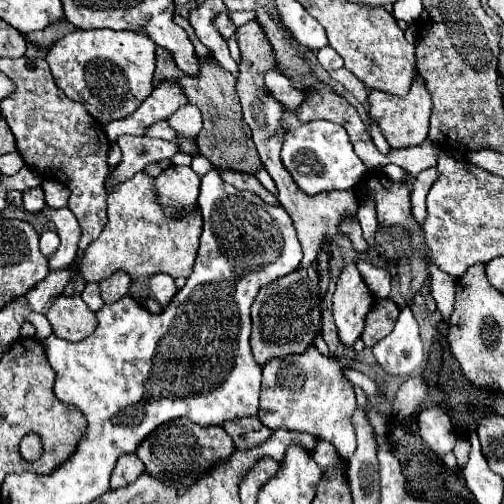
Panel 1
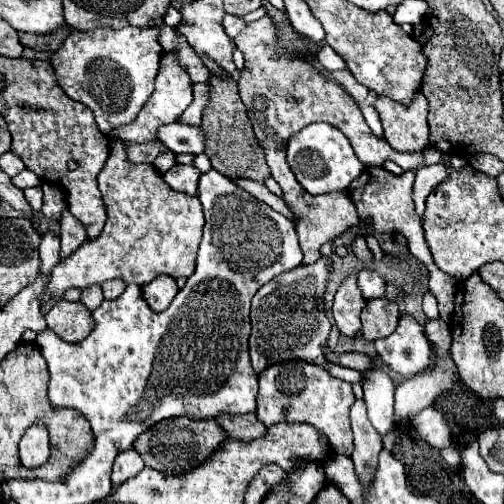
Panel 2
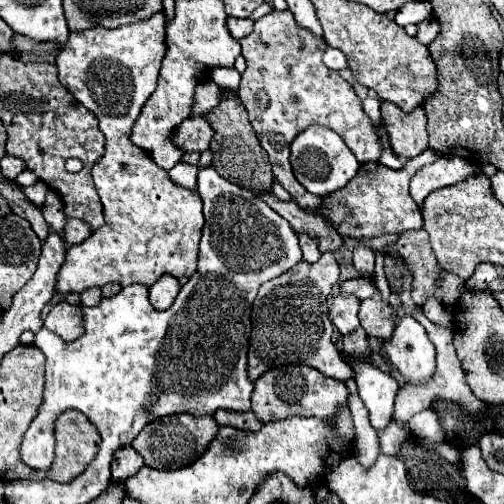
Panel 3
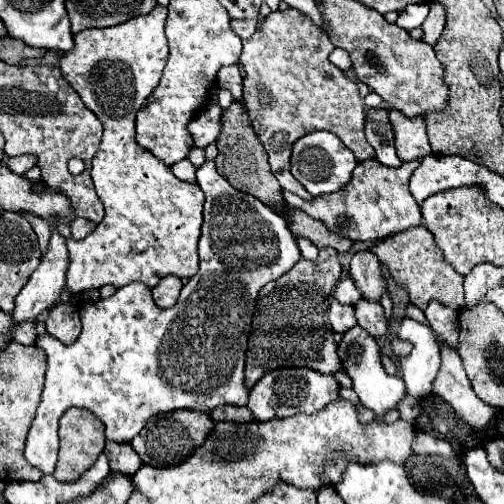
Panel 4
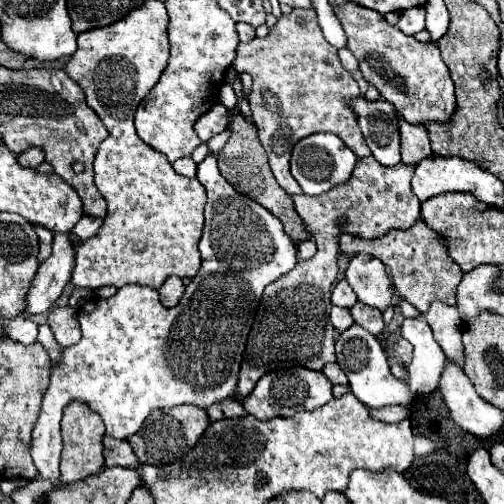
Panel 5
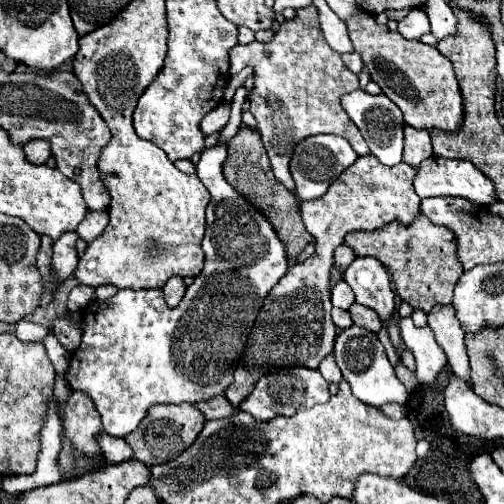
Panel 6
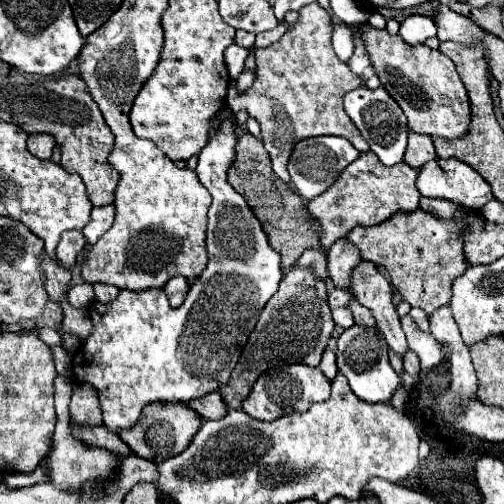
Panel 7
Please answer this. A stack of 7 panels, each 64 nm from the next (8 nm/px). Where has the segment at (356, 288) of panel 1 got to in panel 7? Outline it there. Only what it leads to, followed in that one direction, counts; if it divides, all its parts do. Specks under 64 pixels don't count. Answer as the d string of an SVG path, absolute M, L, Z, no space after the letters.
M334 308L334 310L332 310L332 318L334 318L334 322L336 322L340 328L350 328L350 326L354 324L354 318L352 318L350 308Z

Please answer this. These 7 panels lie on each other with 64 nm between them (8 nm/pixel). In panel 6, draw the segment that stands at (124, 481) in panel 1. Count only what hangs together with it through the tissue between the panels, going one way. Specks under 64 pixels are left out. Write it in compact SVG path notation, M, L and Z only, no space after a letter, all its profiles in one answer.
M102 432L98 434L98 444L102 446L102 456L106 464L120 464L132 460L132 448L126 444L124 438L114 438Z

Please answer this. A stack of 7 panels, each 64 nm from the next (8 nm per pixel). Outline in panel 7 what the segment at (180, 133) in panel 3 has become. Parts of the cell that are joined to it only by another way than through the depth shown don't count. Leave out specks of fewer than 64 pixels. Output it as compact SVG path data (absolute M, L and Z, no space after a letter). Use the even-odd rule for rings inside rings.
M318 2L300 8L298 14L300 14L298 22L288 26L288 30L278 42L254 50L254 58L256 58L254 84L244 94L238 94L236 86L232 84L226 96L226 104L232 110L222 108L222 114L218 118L212 118L212 130L218 130L220 124L232 116L232 112L246 108L248 114L254 116L260 124L262 142L266 152L270 154L274 174L286 184L290 184L290 176L286 168L288 158L292 154L294 144L304 138L334 134L350 140L352 146L360 152L370 150L368 142L362 138L362 134L358 132L358 128L342 108L342 96L358 88L362 80L332 50L330 14ZM268 94L282 94L282 96L274 96L274 100L270 102Z

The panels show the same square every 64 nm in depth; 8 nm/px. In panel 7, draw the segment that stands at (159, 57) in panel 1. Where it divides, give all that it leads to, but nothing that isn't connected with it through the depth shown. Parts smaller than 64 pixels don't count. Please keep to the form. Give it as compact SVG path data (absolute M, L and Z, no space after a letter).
M244 132L242 136L238 136L236 156L228 168L228 182L238 194L242 194L248 200L254 214L260 218L260 222L270 238L270 244L282 256L284 270L292 268L304 250L308 250L308 248L322 250L320 236L316 232L316 226L312 226L314 222L310 220L310 216L302 204L302 198L288 184L280 182L280 178L274 176L270 156L268 156L268 152L264 152L262 140L254 138L250 132Z

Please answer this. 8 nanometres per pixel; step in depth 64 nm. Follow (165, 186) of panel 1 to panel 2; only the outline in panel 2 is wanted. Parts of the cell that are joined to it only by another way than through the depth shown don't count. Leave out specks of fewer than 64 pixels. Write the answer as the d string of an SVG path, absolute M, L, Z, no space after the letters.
M176 164L168 172L164 172L162 178L168 184L168 188L172 188L172 190L178 190L178 192L184 192L184 194L192 194L192 196L196 196L196 192L198 192L200 172L194 166Z

